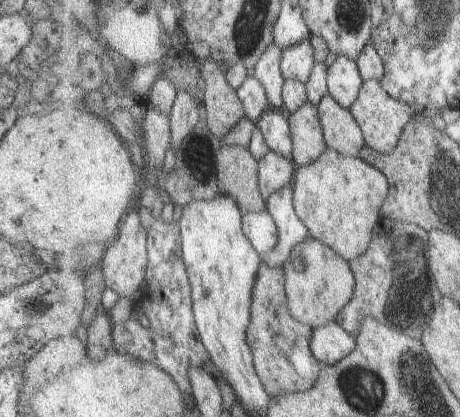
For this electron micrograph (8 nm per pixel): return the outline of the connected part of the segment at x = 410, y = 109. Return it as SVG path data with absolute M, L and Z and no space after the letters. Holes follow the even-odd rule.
M371 79L364 84L360 99L352 107L354 115L359 119L360 125L364 128L367 145L378 149L385 154L396 152L403 138L407 126L421 115L427 114L428 108L424 106L410 105L400 99L396 99L384 89L383 80ZM420 111L421 114L416 114Z

